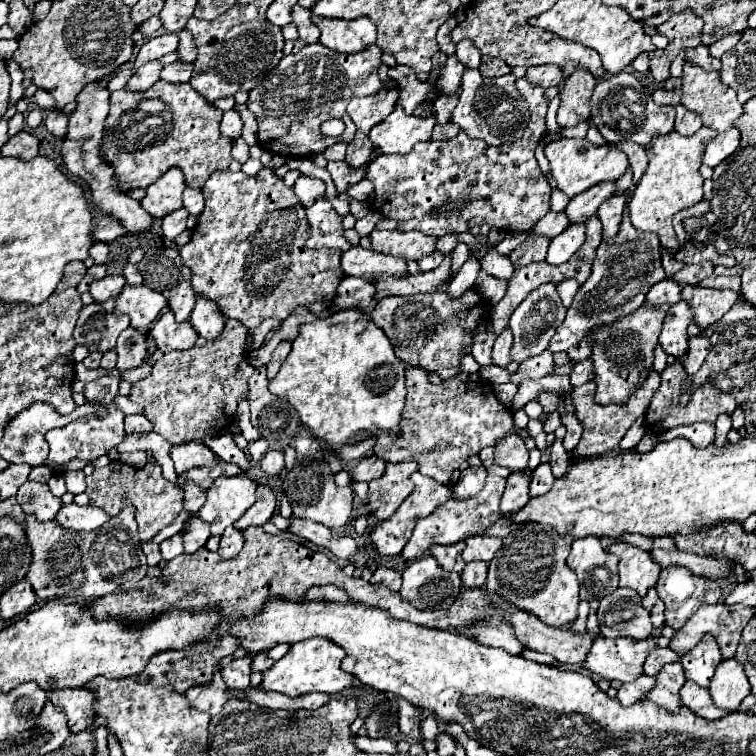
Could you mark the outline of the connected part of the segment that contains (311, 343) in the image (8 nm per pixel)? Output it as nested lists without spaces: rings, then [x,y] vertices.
[[[346,309],[300,327],[298,339],[292,341],[290,355],[282,363],[278,375],[270,381],[268,389],[278,397],[286,397],[298,411],[302,425],[306,425],[316,439],[324,441],[340,461],[358,461],[370,455],[378,431],[392,429],[400,423],[406,397],[404,363],[394,355],[388,337],[372,323],[368,313]]]

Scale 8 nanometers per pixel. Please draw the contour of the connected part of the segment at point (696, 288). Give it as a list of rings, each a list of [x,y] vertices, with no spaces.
[[[684,285],[682,287],[682,299],[690,305],[694,323],[700,329],[706,329],[708,325],[716,323],[726,311],[732,309],[740,295],[734,291],[718,291],[718,289],[706,289],[700,285]]]

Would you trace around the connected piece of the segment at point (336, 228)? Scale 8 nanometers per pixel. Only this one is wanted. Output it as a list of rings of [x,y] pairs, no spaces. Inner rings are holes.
[[[326,199],[314,201],[314,205],[306,209],[306,217],[310,223],[310,237],[306,241],[308,249],[318,251],[334,247],[340,251],[348,251],[352,247],[342,235],[342,217]]]

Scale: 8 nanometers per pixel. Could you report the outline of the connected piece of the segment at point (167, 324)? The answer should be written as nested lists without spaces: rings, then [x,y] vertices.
[[[172,311],[164,313],[152,327],[152,337],[158,345],[158,349],[162,353],[168,353],[168,351],[184,351],[184,349],[190,349],[196,339],[198,339],[198,333],[194,331],[194,327],[188,323],[188,321],[182,321],[178,323],[172,315]]]

